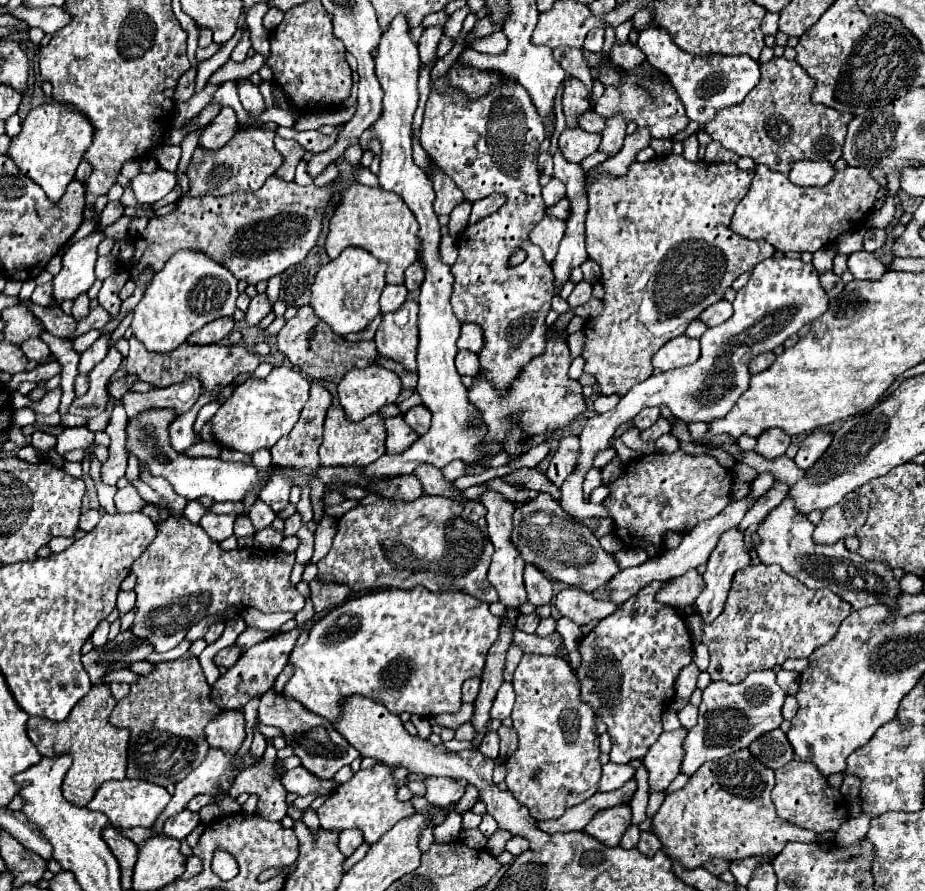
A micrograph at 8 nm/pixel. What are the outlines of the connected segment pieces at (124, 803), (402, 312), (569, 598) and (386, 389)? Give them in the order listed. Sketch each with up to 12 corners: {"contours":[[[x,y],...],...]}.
{"contours":[[[146,780],[104,782],[86,808],[150,828],[170,802]],[[418,303],[384,314],[374,336],[382,356],[416,370]],[[566,588],[556,610],[584,626],[614,614],[620,604]],[[378,364],[338,384],[350,422],[396,404],[400,378]]]}

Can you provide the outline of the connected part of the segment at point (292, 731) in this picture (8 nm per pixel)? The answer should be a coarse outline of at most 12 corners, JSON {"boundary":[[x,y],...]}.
{"boundary":[[272,690],[258,718],[300,766],[332,778],[360,756],[328,720]]}

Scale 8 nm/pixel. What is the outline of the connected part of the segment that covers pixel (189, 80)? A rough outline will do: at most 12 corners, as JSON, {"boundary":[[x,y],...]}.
{"boundary":[[196,68],[178,82],[174,102],[186,102],[196,88]]}

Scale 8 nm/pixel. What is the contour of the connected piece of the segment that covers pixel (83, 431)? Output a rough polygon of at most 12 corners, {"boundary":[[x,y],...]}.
{"boundary":[[64,428],[58,436],[56,452],[72,448],[88,450],[94,434],[88,428]]}

